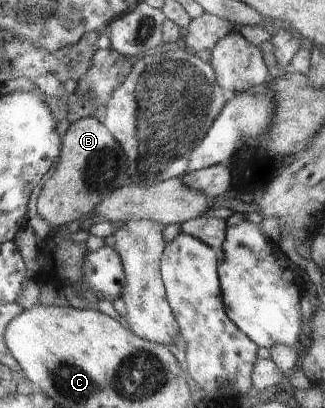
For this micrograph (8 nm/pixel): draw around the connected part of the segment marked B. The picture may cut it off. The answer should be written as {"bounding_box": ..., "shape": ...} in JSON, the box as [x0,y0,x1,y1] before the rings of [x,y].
{"bounding_box":[38,116,129,228],"shape":[[[94,116],[73,121],[65,134],[62,135],[62,147],[57,168],[43,186],[38,197],[39,216],[50,222],[54,228],[65,226],[74,220],[83,221],[84,216],[91,210],[95,210],[95,207],[108,192],[129,182],[127,170],[126,154],[104,123],[99,122],[99,119]]]}

